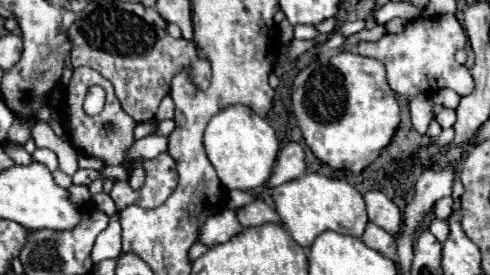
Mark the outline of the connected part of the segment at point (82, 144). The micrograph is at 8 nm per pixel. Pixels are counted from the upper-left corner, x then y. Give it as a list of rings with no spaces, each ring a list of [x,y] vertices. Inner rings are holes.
[[[86,66],[72,68],[72,78],[66,84],[66,94],[64,94],[60,114],[62,114],[62,126],[64,126],[64,132],[66,132],[66,138],[76,148],[76,152],[80,152],[80,154],[84,152],[86,156],[98,158],[98,160],[104,162],[104,166],[124,166],[126,170],[132,170],[134,160],[130,160],[126,156],[126,152],[136,142],[136,138],[134,138],[136,122],[122,110],[120,102],[118,102],[118,98],[114,94],[114,86],[102,74],[98,74],[92,68],[86,68]],[[94,84],[104,88],[106,106],[98,116],[86,116],[84,110],[82,110],[82,102],[84,102],[84,96],[88,92],[88,88],[94,86]],[[106,124],[110,124],[110,128],[106,128]]]

